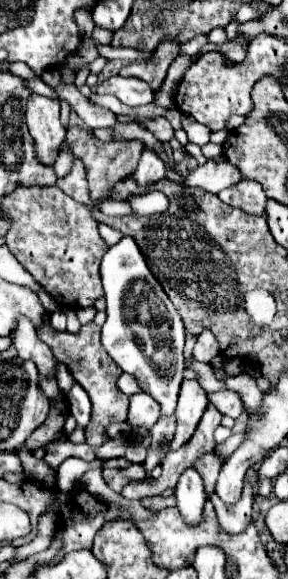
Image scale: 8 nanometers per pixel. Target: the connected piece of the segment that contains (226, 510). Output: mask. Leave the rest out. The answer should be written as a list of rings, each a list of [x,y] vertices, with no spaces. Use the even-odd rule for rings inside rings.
[[[250,479],[244,481],[244,489],[242,489],[242,497],[238,503],[234,505],[226,505],[222,503],[222,499],[212,493],[210,495],[210,501],[214,503],[216,507],[216,513],[218,513],[218,521],[222,523],[222,527],[230,533],[240,533],[246,529],[246,523],[250,523],[252,519],[252,497],[254,497],[254,487],[250,483]]]

